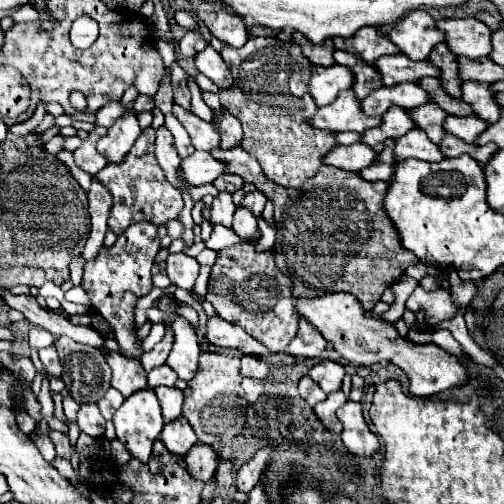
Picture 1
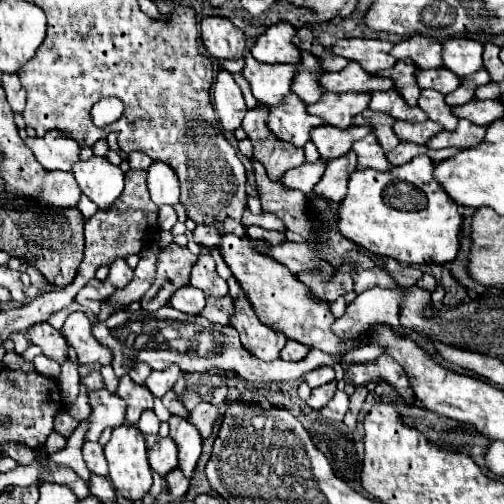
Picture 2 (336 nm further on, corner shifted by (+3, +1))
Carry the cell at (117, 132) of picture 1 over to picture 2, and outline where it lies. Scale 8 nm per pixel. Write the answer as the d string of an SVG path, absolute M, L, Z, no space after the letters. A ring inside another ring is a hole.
M93 156L87 162L77 162L73 166L73 174L81 192L101 210L109 210L123 192L121 168L101 156Z

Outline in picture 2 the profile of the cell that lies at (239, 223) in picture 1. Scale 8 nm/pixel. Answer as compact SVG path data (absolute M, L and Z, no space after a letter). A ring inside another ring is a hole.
M215 247L212 251L212 256L216 263L216 270L217 273L225 280L227 280L230 276L232 276L231 271L229 270L227 264L225 264L225 261L223 260L223 257L221 256L219 248Z

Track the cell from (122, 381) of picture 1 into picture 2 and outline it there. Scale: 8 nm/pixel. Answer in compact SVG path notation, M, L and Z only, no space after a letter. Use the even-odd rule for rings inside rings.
M127 374L119 380L117 394L127 402L127 424L137 424L141 412L153 410L153 396L145 386L135 384Z

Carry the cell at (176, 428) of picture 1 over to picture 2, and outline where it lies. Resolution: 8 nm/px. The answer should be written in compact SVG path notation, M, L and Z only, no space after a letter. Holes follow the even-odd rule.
M169 436L159 438L155 442L155 446L149 450L149 466L161 478L165 478L165 474L169 474L173 468L177 468L177 446L173 444L173 440Z

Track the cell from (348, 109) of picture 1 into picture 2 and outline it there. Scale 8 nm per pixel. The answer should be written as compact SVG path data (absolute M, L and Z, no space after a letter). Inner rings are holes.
M289 94L285 96L285 104L277 104L277 108L269 106L267 126L279 140L293 146L305 146L309 130L323 126L323 120L307 114L305 104L297 96Z

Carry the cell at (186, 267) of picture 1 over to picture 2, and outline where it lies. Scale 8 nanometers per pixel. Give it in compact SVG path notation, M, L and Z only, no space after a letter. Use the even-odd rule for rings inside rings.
M185 286L185 288L179 288L179 290L171 296L171 302L169 302L169 304L171 304L173 308L177 308L179 312L199 316L201 310L205 308L205 294L203 294L199 288Z

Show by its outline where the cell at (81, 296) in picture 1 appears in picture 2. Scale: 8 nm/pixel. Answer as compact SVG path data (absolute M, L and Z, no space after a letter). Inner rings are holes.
M169 366L169 368L165 368L165 370L161 370L161 372L151 372L149 374L149 378L145 380L145 386L149 388L149 392L155 396L155 398L161 398L167 390L171 390L173 388L173 384L177 382L177 378L181 376L181 370L179 370L179 366Z

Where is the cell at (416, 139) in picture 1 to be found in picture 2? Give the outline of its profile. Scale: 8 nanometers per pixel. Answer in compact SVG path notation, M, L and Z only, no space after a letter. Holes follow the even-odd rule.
M373 134L357 140L351 150L357 154L359 168L371 168L371 170L379 170L379 172L391 170L391 164L387 162L387 158Z

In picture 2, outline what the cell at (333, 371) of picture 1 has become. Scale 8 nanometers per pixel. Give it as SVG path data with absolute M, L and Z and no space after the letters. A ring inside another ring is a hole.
M329 382L329 384L325 384L325 386L315 388L315 390L311 392L311 398L307 400L307 406L313 408L313 410L321 410L321 408L333 398L335 390L337 390L337 382Z

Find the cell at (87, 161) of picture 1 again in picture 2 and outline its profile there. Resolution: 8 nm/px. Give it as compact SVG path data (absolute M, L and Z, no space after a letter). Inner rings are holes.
M47 132L43 138L27 138L25 144L47 170L71 170L81 152L79 144L63 132Z

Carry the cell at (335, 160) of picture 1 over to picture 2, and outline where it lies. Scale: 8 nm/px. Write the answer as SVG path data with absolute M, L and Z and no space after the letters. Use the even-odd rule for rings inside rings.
M319 160L315 164L301 164L299 168L293 168L281 176L281 184L289 190L301 190L303 194L311 194L313 186L319 182L325 170L325 160Z

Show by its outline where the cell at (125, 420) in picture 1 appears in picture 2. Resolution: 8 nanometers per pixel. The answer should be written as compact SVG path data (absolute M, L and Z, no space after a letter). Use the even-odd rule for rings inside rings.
M121 426L115 428L111 434L111 440L105 446L105 458L109 464L109 480L113 488L127 500L137 502L143 500L143 496L149 492L153 484L151 468L147 464L147 448L145 448L145 438L141 432L137 432L135 426Z

